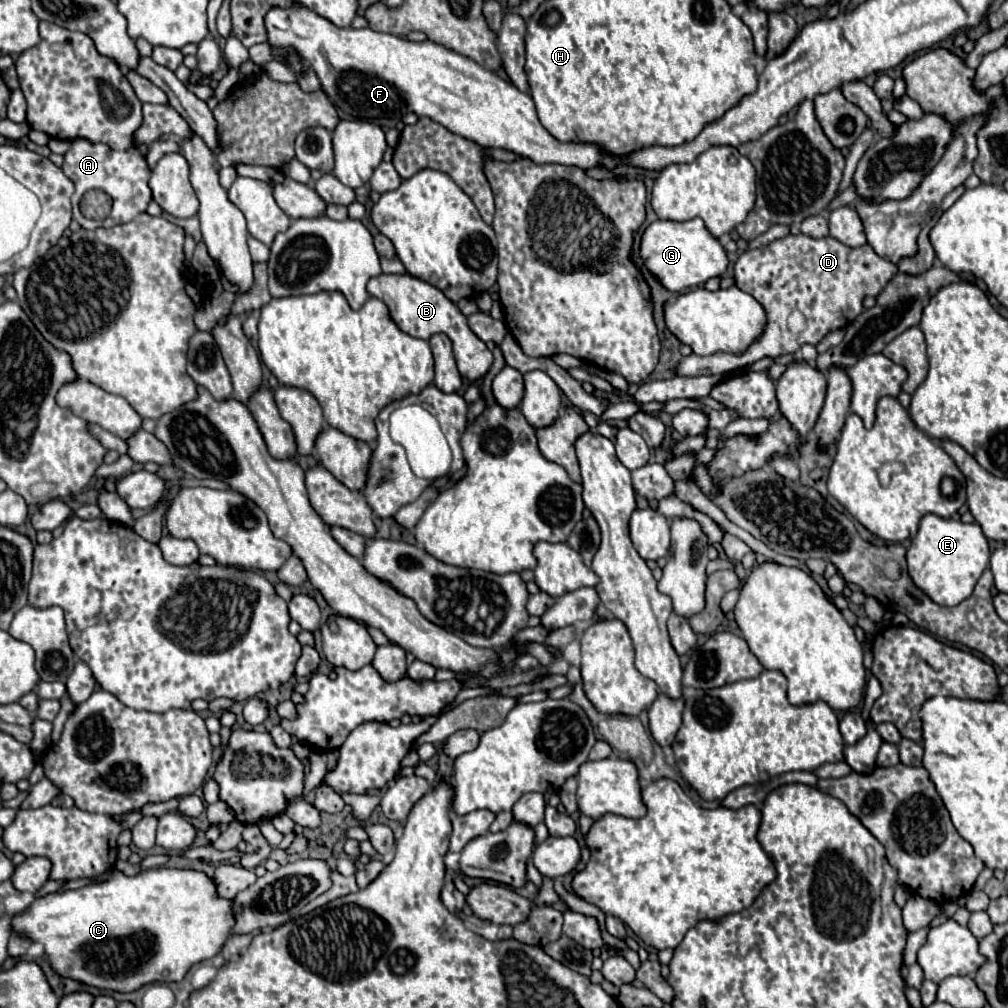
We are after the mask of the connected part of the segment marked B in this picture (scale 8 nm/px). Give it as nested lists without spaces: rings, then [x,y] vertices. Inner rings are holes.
[[[380,274],[376,278],[372,278],[368,282],[368,292],[370,296],[382,300],[388,310],[390,310],[390,318],[396,322],[396,326],[416,338],[428,340],[432,334],[444,332],[450,340],[452,340],[452,348],[454,348],[454,356],[456,356],[456,364],[458,370],[464,378],[476,382],[480,380],[492,366],[492,352],[486,348],[486,344],[470,330],[468,326],[468,318],[460,312],[460,308],[448,300],[438,288],[430,286],[428,282],[414,278],[410,274]]]

